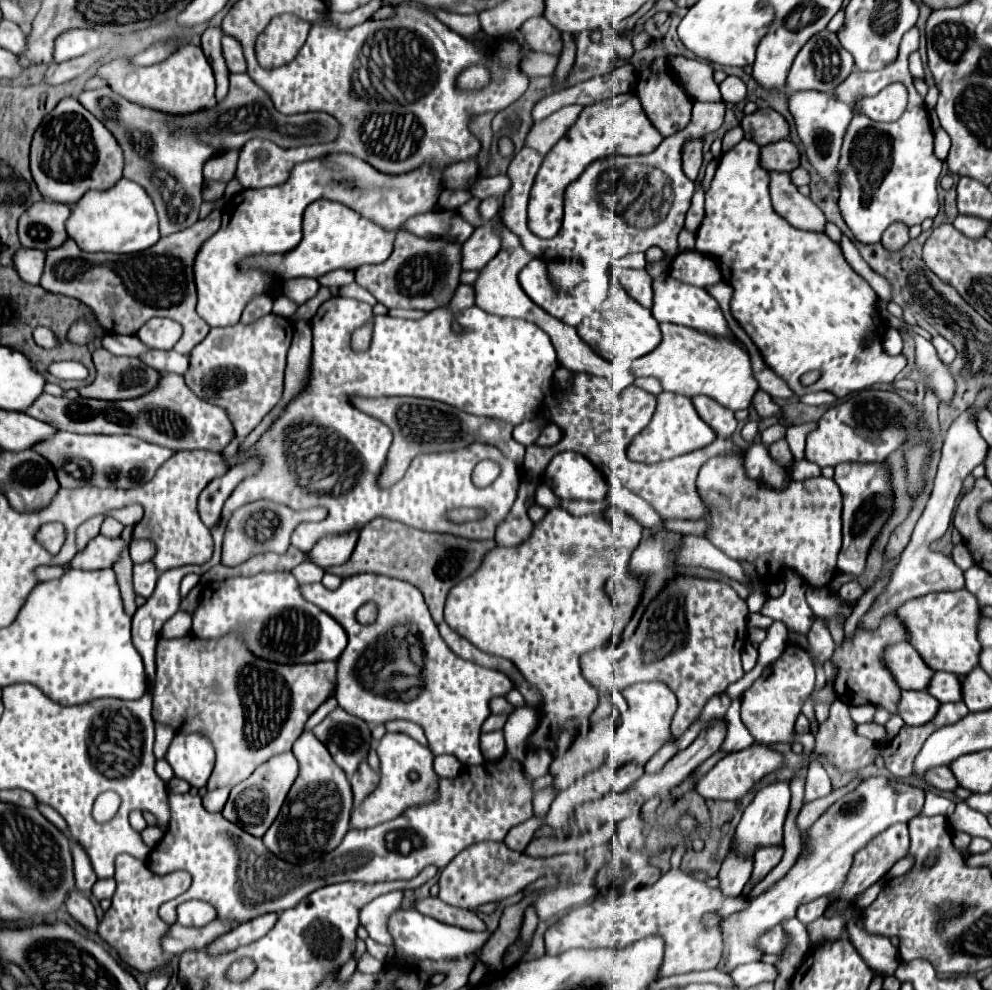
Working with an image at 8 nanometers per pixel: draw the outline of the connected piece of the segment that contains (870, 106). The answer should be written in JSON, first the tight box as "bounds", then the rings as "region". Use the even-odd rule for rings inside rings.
{"bounds":[859,83,907,121],"region":[[[903,83],[885,87],[875,97],[867,97],[859,103],[859,111],[873,121],[897,121],[907,107],[907,89]]]}

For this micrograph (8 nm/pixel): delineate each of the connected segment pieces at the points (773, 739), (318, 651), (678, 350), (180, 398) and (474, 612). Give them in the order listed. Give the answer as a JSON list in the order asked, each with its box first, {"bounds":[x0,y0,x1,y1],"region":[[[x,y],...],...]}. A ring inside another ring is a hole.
[{"bounds":[741,643,815,753],"region":[[[789,643],[783,651],[783,655],[767,665],[761,673],[761,677],[743,693],[741,699],[741,721],[749,729],[755,741],[771,745],[771,743],[803,743],[805,751],[811,753],[814,749],[815,738],[812,733],[799,734],[795,731],[795,721],[801,713],[801,707],[805,705],[807,697],[815,689],[815,667],[811,657],[797,647],[795,643]]]},{"bounds":[193,571,347,665],"region":[[[263,571],[253,577],[229,577],[219,583],[209,583],[203,589],[201,603],[193,613],[193,635],[199,639],[221,639],[223,635],[239,633],[247,649],[261,659],[281,665],[335,661],[347,647],[347,633],[329,613],[313,605],[301,595],[299,581],[291,571]]]},{"bounds":[631,323,759,411],"region":[[[663,323],[661,331],[663,339],[659,347],[655,347],[651,355],[635,359],[635,363],[631,365],[633,377],[655,377],[665,391],[681,393],[687,397],[707,395],[717,403],[731,407],[731,411],[751,407],[751,399],[759,385],[751,375],[749,355],[739,343],[713,339],[695,329],[671,323]]]},{"bounds":[27,373,235,453],"region":[[[161,373],[161,385],[139,399],[129,401],[99,401],[99,399],[67,399],[43,393],[29,409],[27,415],[49,423],[61,431],[93,433],[93,435],[133,435],[147,443],[169,447],[171,451],[181,449],[205,449],[221,453],[235,439],[235,427],[227,411],[215,403],[199,399],[185,383],[181,375]]]},{"bounds":[445,507,645,757],"region":[[[553,507],[553,509],[547,511],[547,515],[545,515],[543,521],[535,523],[535,531],[531,533],[531,539],[529,539],[529,541],[525,541],[525,543],[519,545],[519,547],[495,547],[493,551],[489,551],[489,553],[485,555],[483,565],[475,571],[475,575],[463,579],[463,581],[461,581],[459,585],[455,585],[455,587],[451,589],[451,593],[447,595],[447,603],[445,603],[445,623],[447,623],[453,631],[457,631],[461,637],[465,637],[467,641],[471,641],[475,647],[479,647],[481,651],[491,653],[491,655],[503,655],[505,659],[513,661],[515,667],[523,673],[523,677],[525,677],[525,679],[539,691],[539,695],[541,695],[541,705],[539,705],[539,725],[537,725],[537,729],[525,739],[523,749],[527,749],[527,751],[531,751],[531,749],[547,749],[549,753],[553,753],[553,755],[557,757],[557,755],[561,753],[561,745],[557,743],[557,737],[562,736],[565,733],[565,737],[563,737],[563,753],[565,753],[565,751],[571,751],[571,749],[583,739],[583,743],[587,743],[587,745],[585,745],[585,747],[587,747],[587,755],[601,755],[601,753],[597,753],[599,749],[603,749],[603,747],[599,747],[601,741],[603,741],[601,737],[607,737],[607,739],[611,737],[611,743],[609,743],[609,745],[607,745],[607,741],[603,741],[605,747],[607,747],[607,751],[609,751],[609,755],[611,755],[611,753],[618,753],[619,729],[617,729],[617,727],[619,727],[621,721],[625,721],[626,723],[626,718],[629,718],[629,711],[633,711],[633,691],[623,691],[623,689],[621,689],[621,691],[605,691],[605,693],[597,691],[595,687],[591,687],[591,685],[587,683],[587,679],[585,679],[583,673],[581,673],[581,657],[583,657],[583,653],[597,649],[597,665],[599,665],[601,669],[613,667],[613,665],[609,665],[607,647],[609,647],[609,645],[617,645],[617,643],[621,642],[621,636],[618,636],[616,633],[623,632],[627,623],[630,621],[636,606],[639,601],[641,601],[641,597],[643,597],[643,591],[645,591],[645,577],[639,575],[639,573],[633,573],[633,571],[629,569],[629,559],[631,559],[633,551],[637,549],[637,545],[639,545],[639,541],[641,541],[641,531],[643,531],[643,527],[634,520],[634,531],[628,531],[628,541],[623,541],[623,543],[621,543],[621,541],[613,535],[611,523],[609,523],[605,511],[591,513],[591,515],[583,515],[583,517],[575,517],[575,515],[571,515],[569,511],[565,511],[563,507]],[[607,581],[621,581],[621,584],[619,584],[621,588],[615,587],[614,592],[609,594],[605,591]],[[627,583],[631,583],[631,591],[633,591],[633,597],[635,597],[635,599],[629,599]],[[587,726],[589,726],[587,735],[575,740],[575,737],[577,737],[579,733],[583,733],[583,729]]]}]

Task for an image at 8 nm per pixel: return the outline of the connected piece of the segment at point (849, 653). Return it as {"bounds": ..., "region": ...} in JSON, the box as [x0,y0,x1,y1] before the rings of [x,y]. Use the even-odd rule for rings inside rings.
{"bounds":[831,611,909,711],"region":[[[897,611],[885,615],[875,631],[865,631],[865,627],[857,625],[849,639],[843,639],[839,645],[835,645],[835,651],[831,655],[831,663],[835,667],[833,691],[837,693],[837,697],[843,703],[853,707],[875,705],[887,711],[897,711],[901,687],[897,685],[887,665],[883,663],[883,651],[889,645],[903,643],[903,641],[909,641],[909,633],[905,631],[905,623],[897,617]]]}

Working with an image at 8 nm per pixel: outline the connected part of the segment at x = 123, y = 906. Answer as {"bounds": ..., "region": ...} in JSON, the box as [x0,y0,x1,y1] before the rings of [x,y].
{"bounds":[98,855,191,973],"region":[[[119,855],[115,861],[115,879],[117,891],[111,899],[111,907],[105,911],[103,921],[98,925],[98,934],[117,949],[127,965],[143,973],[161,969],[167,963],[167,957],[159,947],[159,939],[165,935],[169,925],[159,919],[157,907],[163,905],[163,901],[175,899],[177,895],[185,893],[191,885],[191,875],[185,871],[175,871],[171,875],[159,877],[151,873],[143,861],[131,855]]]}

